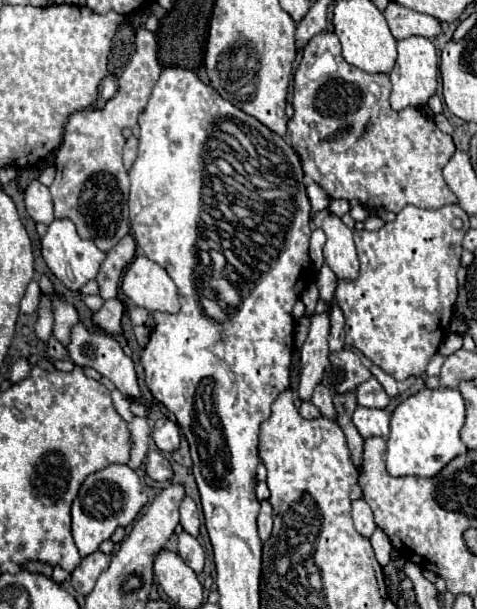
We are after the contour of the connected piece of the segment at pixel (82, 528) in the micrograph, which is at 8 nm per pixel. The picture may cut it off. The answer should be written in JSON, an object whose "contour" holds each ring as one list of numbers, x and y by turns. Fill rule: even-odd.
{"contour":[[113,463,101,471,91,473,83,481,79,495,73,501,73,511,71,511,73,539,77,543,81,557,97,551,99,545,103,541,107,541,119,525,127,527,129,523,133,523,133,519,139,515,139,511,143,509,145,503,147,503,145,487,143,487,139,475,129,465]]}

